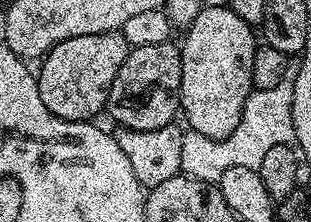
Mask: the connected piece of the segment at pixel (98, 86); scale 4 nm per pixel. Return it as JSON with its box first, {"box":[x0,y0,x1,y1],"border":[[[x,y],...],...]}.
{"box":[37,31,127,121],"border":[[[110,31],[100,35],[69,37],[55,44],[42,56],[43,68],[37,71],[39,96],[56,119],[64,121],[91,121],[99,110],[107,107],[107,94],[111,92],[113,77],[125,61],[127,42],[122,33]]]}

